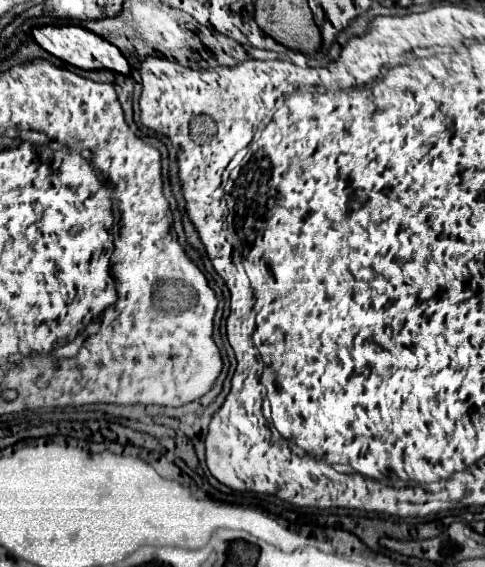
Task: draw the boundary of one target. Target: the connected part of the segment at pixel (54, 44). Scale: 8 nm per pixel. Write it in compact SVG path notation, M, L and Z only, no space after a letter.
M44 26L44 28L36 28L34 30L34 40L52 56L56 56L58 60L82 68L82 70L112 70L118 74L128 76L130 74L130 64L124 58L124 54L112 46L110 42L106 42L104 38L92 34L86 28L80 26Z

